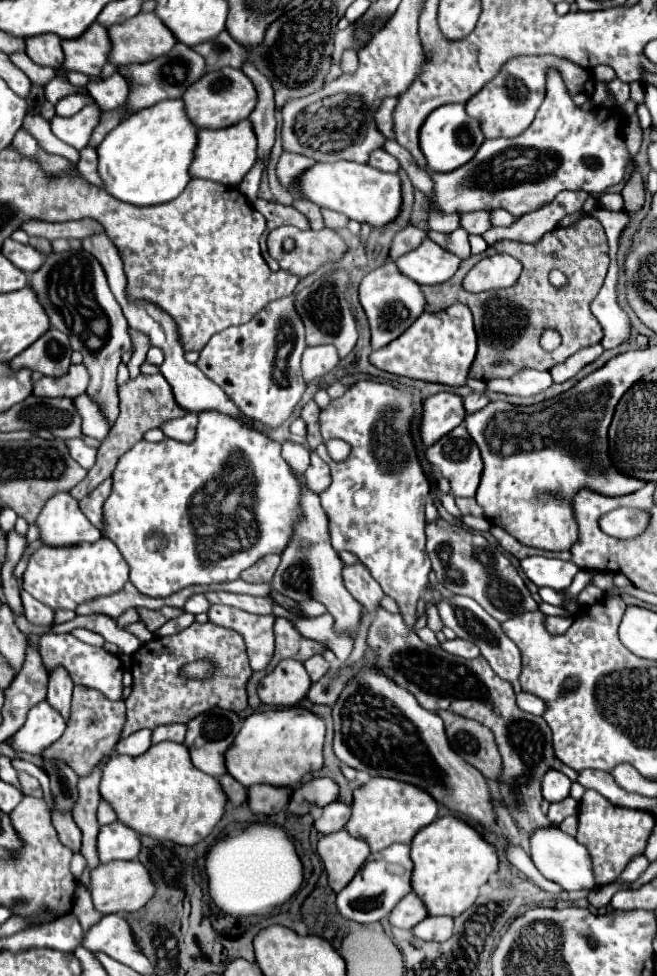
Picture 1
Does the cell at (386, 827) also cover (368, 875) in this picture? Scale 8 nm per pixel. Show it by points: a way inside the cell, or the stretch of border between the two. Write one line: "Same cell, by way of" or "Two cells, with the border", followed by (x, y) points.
Two cells, with the border (371, 852), (378, 852), (387, 849), (388, 847), (390, 847), (390, 845), (393, 844), (406, 844), (410, 846)

